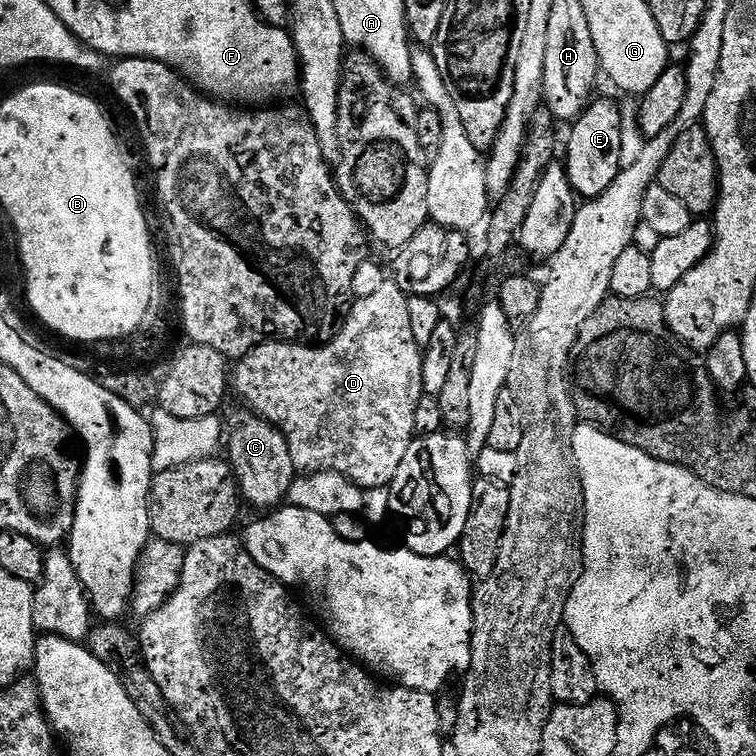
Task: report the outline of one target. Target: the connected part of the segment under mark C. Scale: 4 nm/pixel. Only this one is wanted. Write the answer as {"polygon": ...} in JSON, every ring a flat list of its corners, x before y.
{"polygon":[[251,410,243,411,230,413,228,424,226,420,226,459,232,466,239,495,254,507,264,508,260,510,272,510,287,497,298,470,290,458,290,446,276,425]]}

